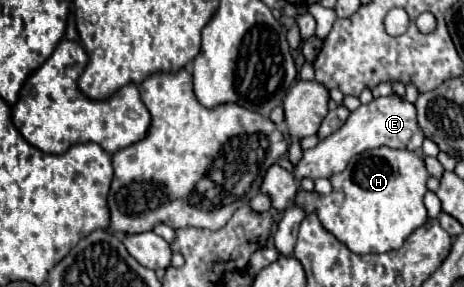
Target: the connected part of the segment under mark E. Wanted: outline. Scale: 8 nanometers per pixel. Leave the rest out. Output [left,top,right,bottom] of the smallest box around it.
[293,95,425,181]

